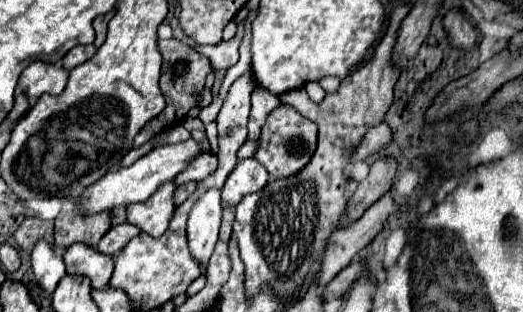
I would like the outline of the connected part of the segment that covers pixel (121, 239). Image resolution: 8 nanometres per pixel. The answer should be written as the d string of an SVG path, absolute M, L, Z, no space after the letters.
M120 223L116 227L112 227L102 241L98 243L98 251L106 253L106 255L116 255L132 237L136 237L140 233L138 227L134 227L132 223Z

